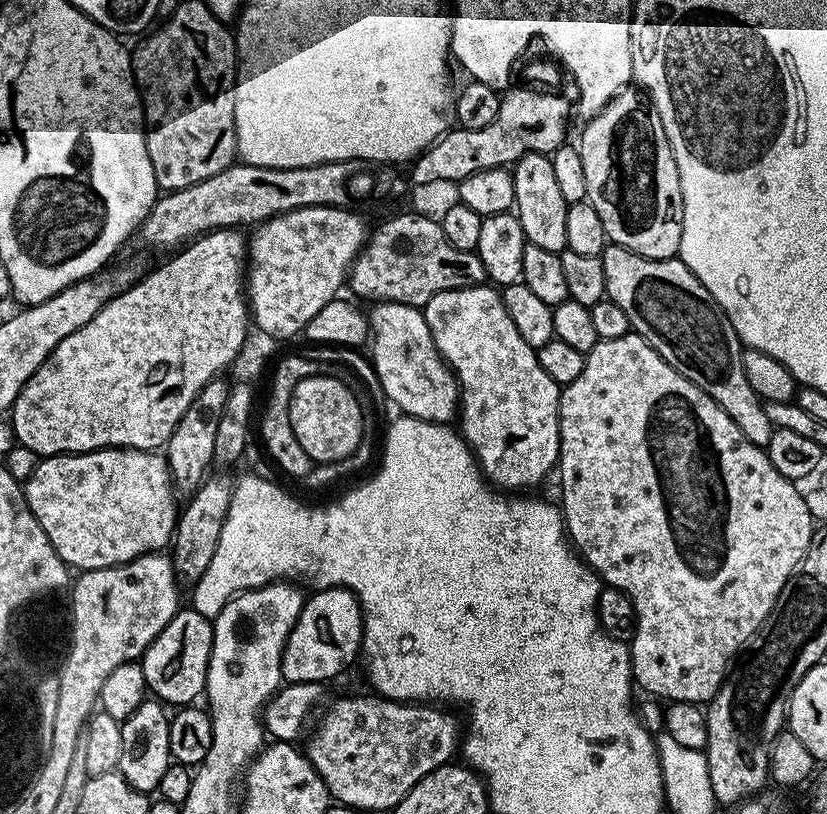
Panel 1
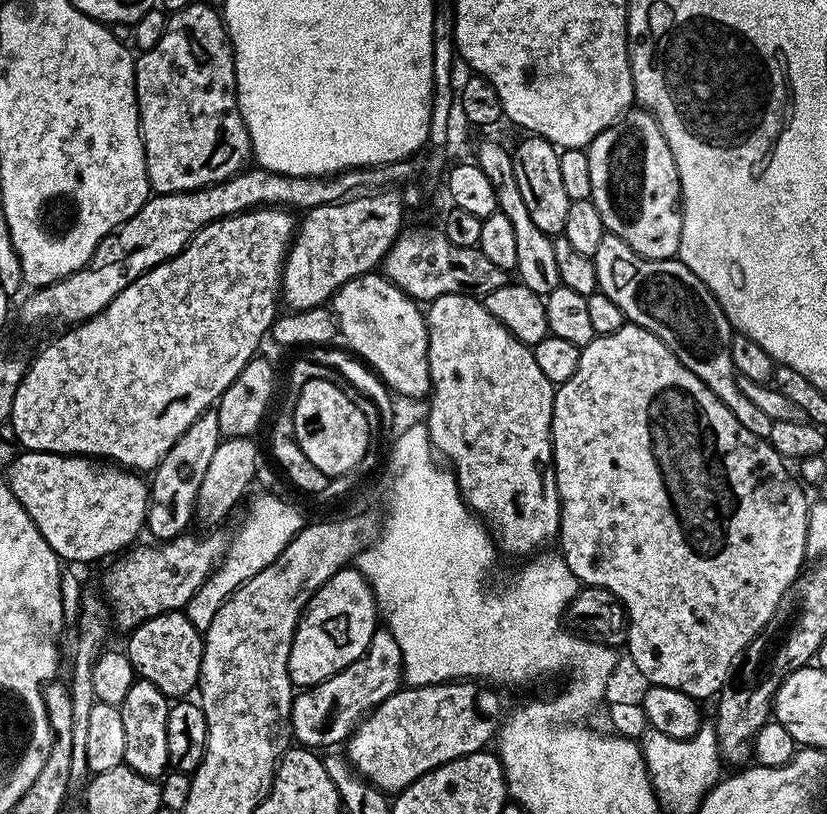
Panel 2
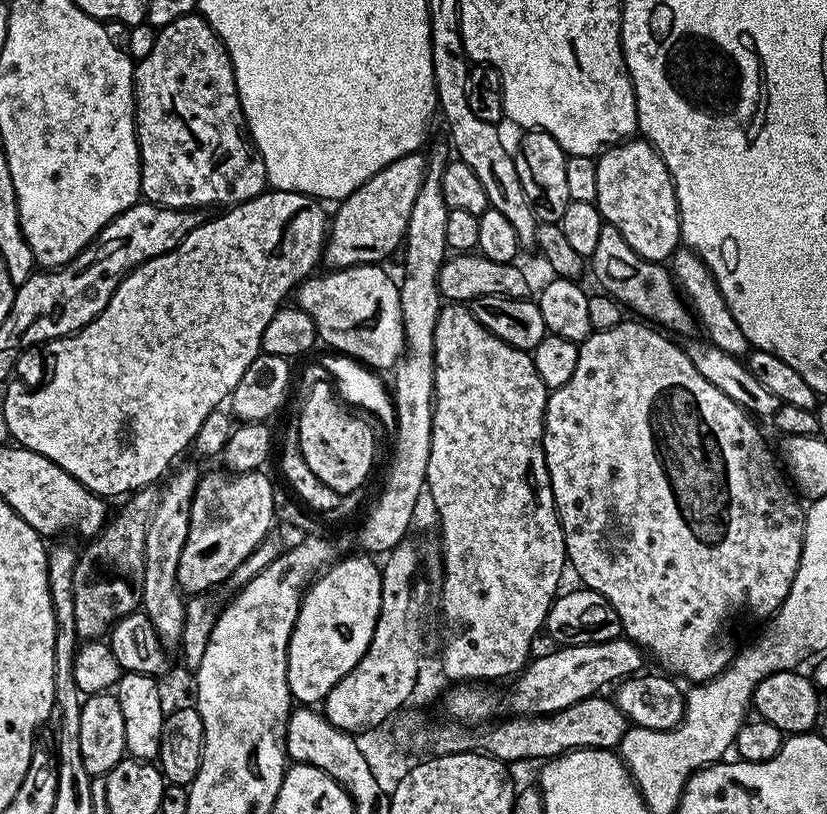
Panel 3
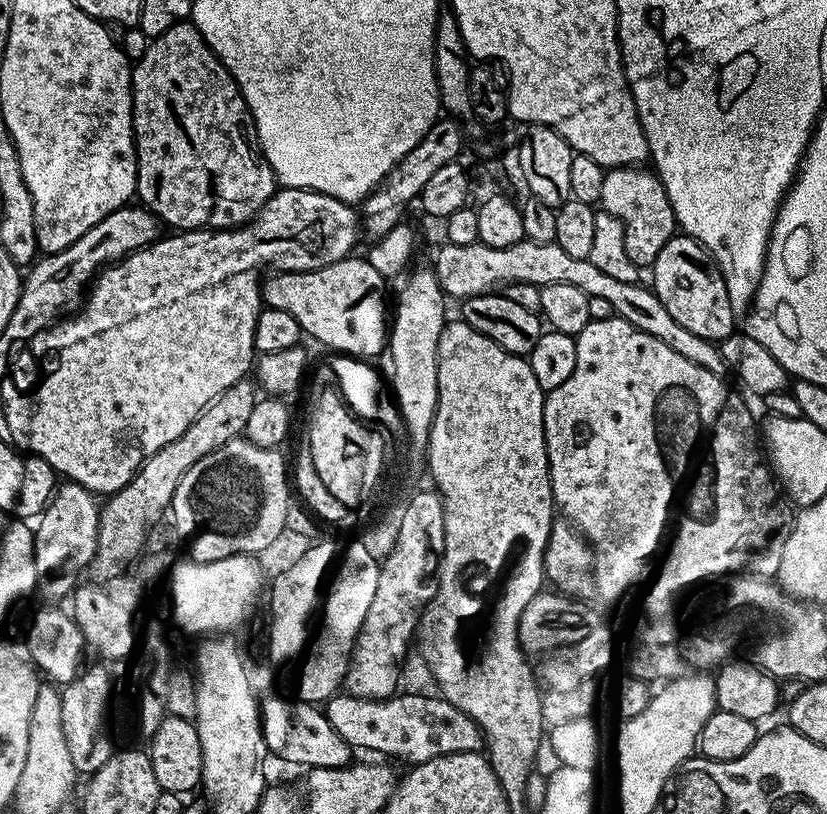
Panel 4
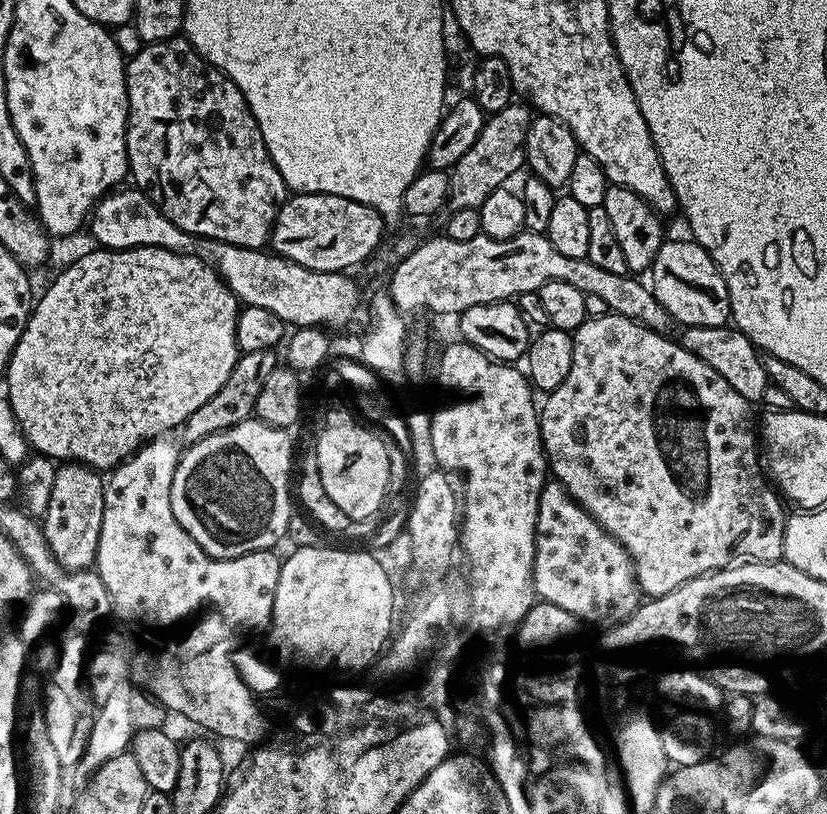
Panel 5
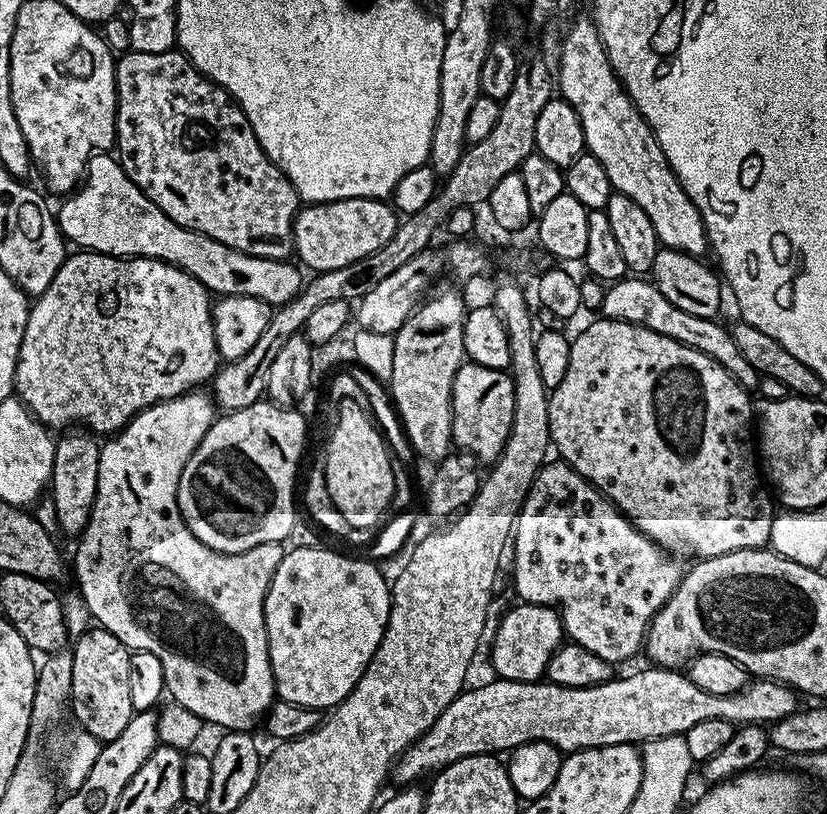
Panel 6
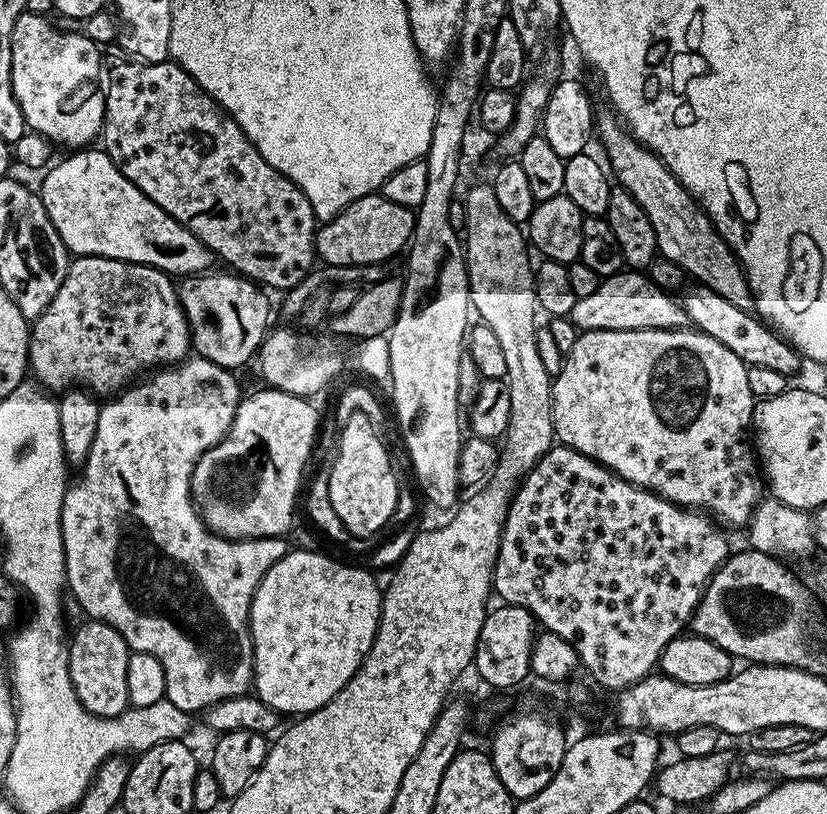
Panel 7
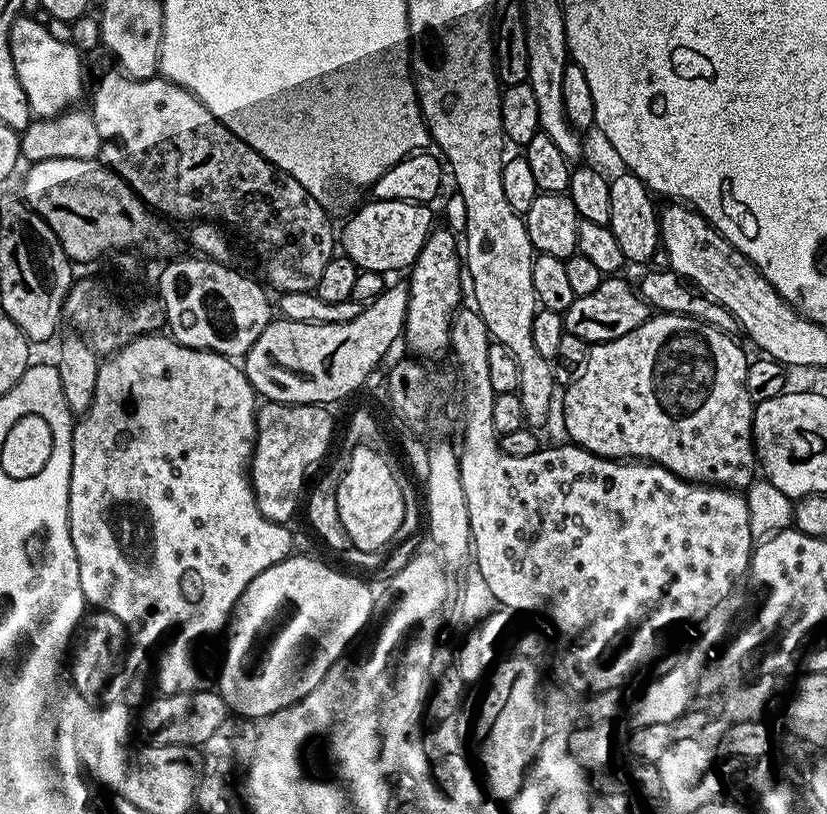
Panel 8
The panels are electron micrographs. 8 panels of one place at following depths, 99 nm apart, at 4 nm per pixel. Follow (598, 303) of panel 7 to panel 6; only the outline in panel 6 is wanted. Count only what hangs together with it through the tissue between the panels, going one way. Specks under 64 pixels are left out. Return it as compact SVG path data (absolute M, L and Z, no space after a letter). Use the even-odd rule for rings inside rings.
M632 274L623 280L609 283L604 289L602 306L599 315L606 320L621 320L627 324L641 324L643 328L654 330L654 334L662 334L666 338L674 338L674 342L682 342L682 346L690 346L690 350L698 350L706 354L706 358L714 358L718 366L722 366L746 390L760 387L760 373L746 362L742 350L734 343L731 331L719 324L719 319L698 317L688 314L681 307L668 302L658 286L651 279Z

